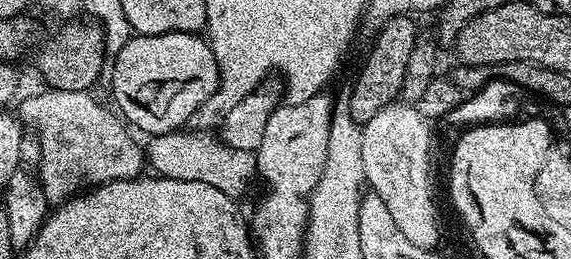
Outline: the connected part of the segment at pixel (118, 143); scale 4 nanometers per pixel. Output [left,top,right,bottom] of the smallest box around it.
[20,89,147,203]

